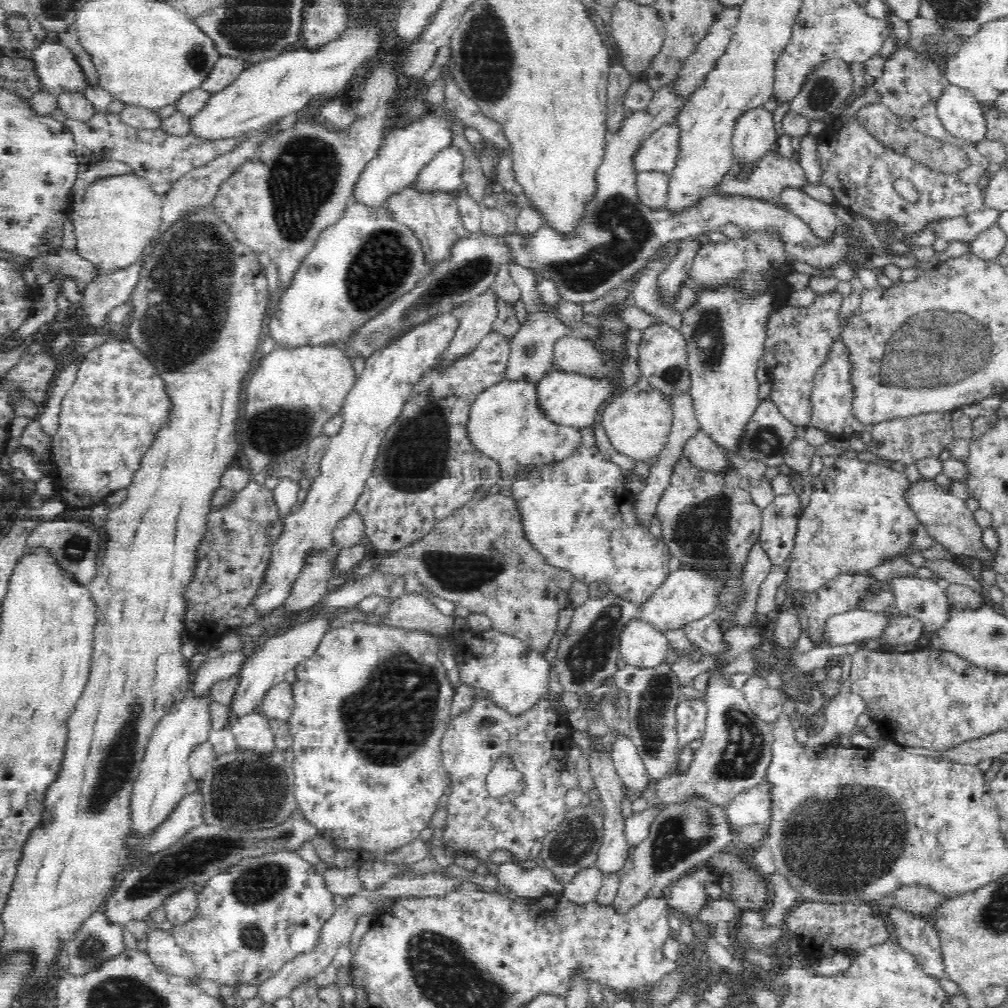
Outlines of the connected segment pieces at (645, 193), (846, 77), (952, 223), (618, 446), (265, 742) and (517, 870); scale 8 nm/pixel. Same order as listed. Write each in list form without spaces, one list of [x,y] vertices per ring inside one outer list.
[[[640,172],[637,174],[637,198],[644,207],[652,211],[667,208],[669,179],[660,172]]]
[[[836,57],[814,65],[806,74],[800,90],[788,101],[790,108],[809,120],[824,120],[827,115],[838,115],[844,106],[844,101],[852,94],[854,88],[849,67],[849,63]]]
[[[984,207],[975,214],[944,220],[944,224],[932,224],[938,230],[937,238],[944,238],[948,243],[972,243],[983,230],[999,222],[1001,211]]]
[[[652,389],[650,392],[637,391],[614,394],[610,404],[600,412],[600,424],[612,444],[612,448],[630,459],[652,461],[660,454],[667,441],[671,427],[670,399]]]
[[[258,711],[230,722],[228,729],[234,735],[238,749],[254,752],[276,750],[269,720]]]
[[[502,863],[496,870],[498,886],[502,893],[519,898],[538,898],[560,894],[563,886],[549,870],[537,864]]]

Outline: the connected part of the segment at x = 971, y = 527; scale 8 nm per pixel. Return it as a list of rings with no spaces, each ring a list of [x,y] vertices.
[[[934,479],[911,483],[906,499],[928,534],[935,538],[935,542],[942,544],[950,554],[968,556],[971,560],[977,560],[981,564],[993,562],[995,553],[990,552],[982,540],[984,528],[976,523],[974,511],[966,506],[965,500],[947,492],[947,489],[938,485]]]

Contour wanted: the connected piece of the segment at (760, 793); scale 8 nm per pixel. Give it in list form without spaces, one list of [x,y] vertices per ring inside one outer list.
[[[751,786],[726,806],[728,822],[731,826],[741,829],[754,824],[765,824],[769,817],[770,806],[770,796],[765,787]]]

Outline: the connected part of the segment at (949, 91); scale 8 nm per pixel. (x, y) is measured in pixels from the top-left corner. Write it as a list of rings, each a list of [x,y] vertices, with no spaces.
[[[948,85],[937,100],[937,115],[943,127],[959,143],[986,139],[986,107],[966,89]]]

